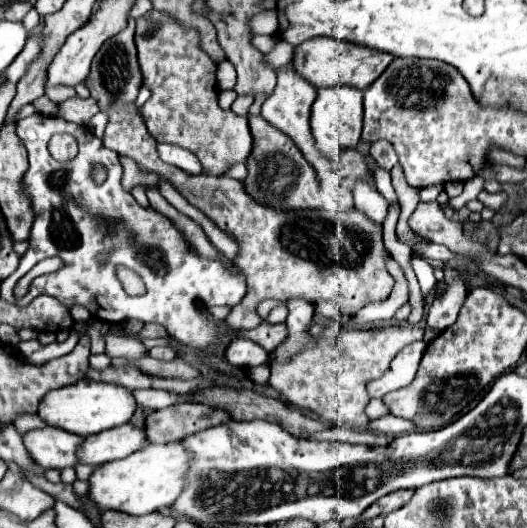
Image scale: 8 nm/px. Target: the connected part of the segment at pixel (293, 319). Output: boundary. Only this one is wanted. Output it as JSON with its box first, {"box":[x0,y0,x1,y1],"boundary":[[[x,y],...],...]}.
{"box":[274,299,314,359],"boundary":[[[290,299],[286,301],[288,305],[288,339],[274,351],[274,359],[290,359],[296,351],[300,351],[300,347],[304,347],[312,337],[308,335],[308,325],[312,321],[314,315],[314,305],[304,301],[304,299]]]}

